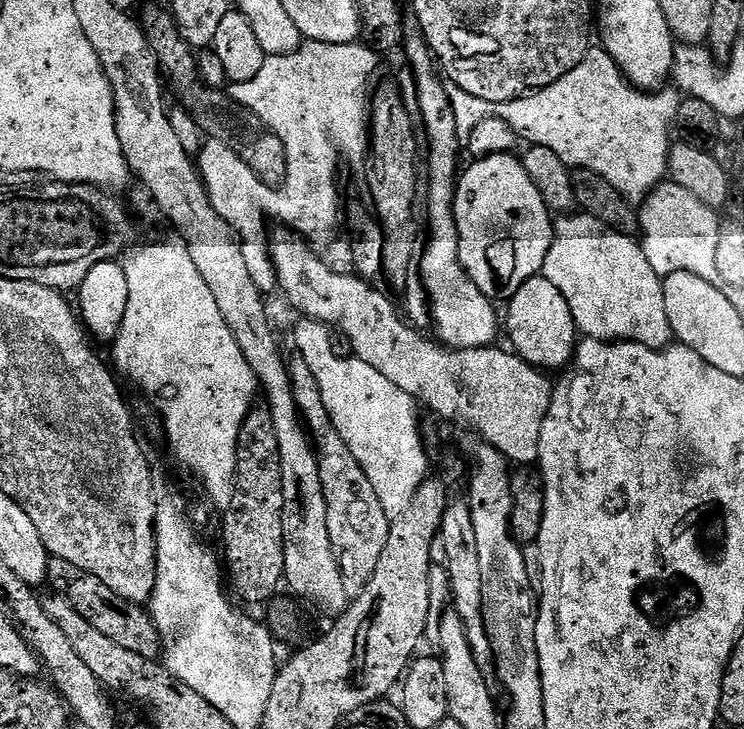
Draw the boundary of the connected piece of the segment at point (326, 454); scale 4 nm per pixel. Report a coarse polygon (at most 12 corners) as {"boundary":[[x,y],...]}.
{"boundary":[[301,354],[294,402],[320,462],[349,598],[374,578],[390,520]]}

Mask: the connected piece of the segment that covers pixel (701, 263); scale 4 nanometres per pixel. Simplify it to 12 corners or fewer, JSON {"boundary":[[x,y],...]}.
{"boundary":[[665,182],[638,215],[660,277],[689,272],[720,284],[722,220]]}

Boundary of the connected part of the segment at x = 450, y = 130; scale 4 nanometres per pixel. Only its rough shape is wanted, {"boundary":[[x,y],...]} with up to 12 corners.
{"boundary":[[423,35],[402,52],[428,131],[428,245],[418,272],[439,343],[497,343],[497,305],[460,261],[449,89]]}

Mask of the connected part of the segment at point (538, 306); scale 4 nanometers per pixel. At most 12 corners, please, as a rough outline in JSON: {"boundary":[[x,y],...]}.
{"boundary":[[543,274],[507,301],[506,336],[533,368],[564,370],[574,315]]}

